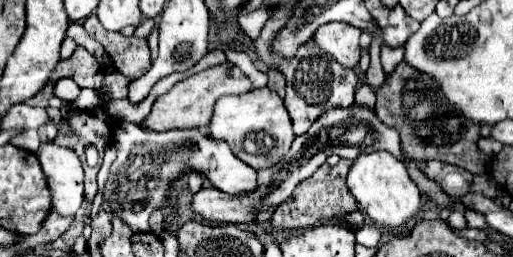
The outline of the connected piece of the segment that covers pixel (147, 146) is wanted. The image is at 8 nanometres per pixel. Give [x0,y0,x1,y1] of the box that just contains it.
[101,119,257,233]

